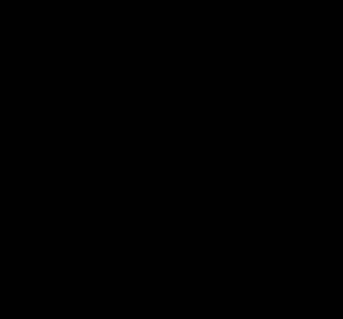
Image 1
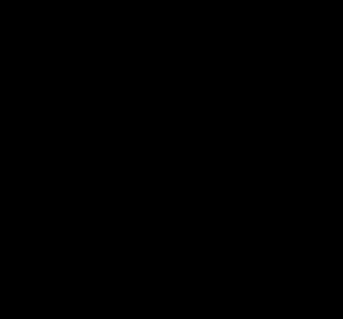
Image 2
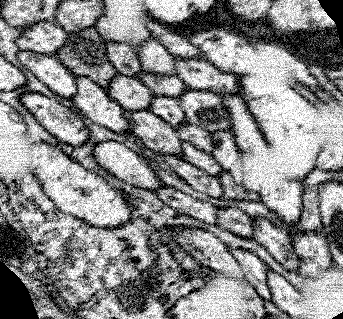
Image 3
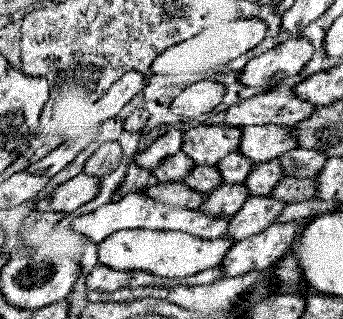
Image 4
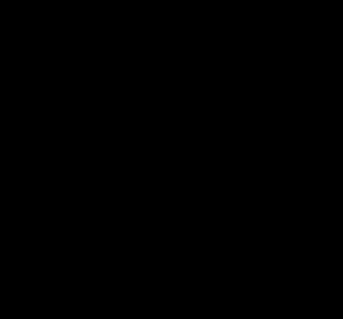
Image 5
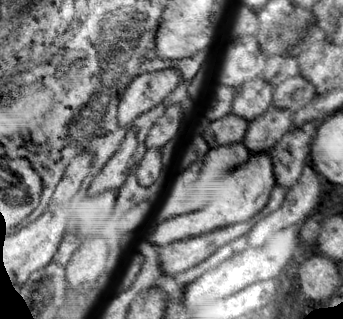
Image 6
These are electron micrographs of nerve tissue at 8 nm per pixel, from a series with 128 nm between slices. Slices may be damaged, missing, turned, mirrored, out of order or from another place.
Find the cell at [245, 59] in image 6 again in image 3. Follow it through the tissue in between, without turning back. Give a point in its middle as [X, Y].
[131, 92]

